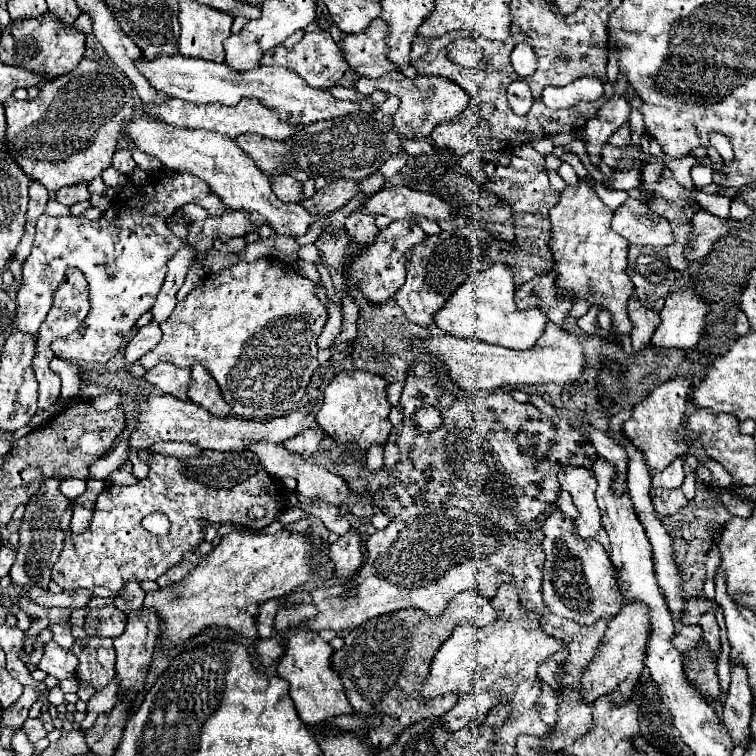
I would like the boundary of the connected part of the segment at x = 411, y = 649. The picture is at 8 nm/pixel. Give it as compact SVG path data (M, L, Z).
M473 590L457 594L445 608L445 612L437 618L427 616L417 608L403 608L391 614L383 614L367 620L365 624L353 628L345 646L337 650L331 658L335 672L339 674L347 698L355 712L359 714L387 714L379 728L369 730L369 740L375 748L385 748L395 742L399 732L409 724L435 718L449 712L459 696L443 696L443 698L423 698L421 686L429 676L429 666L441 644L451 636L453 628L471 622L473 626L487 626L499 618L499 610L493 608L491 600L479 596Z

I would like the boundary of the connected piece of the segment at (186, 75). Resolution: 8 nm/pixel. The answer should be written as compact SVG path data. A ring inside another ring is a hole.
M161 56L157 60L143 60L139 62L139 70L147 80L151 82L153 88L173 96L181 98L193 104L207 104L207 102L219 102L219 104L237 104L241 98L259 98L263 104L269 108L275 108L281 116L281 120L293 122L293 124L311 124L317 120L329 120L335 116L345 116L349 112L365 110L371 112L373 104L369 100L363 102L341 102L333 98L327 90L321 88L311 88L295 76L295 72L287 68L271 68L271 66L261 66L253 68L249 72L235 72L231 70L225 62L217 64L211 60L203 58L187 58L187 56Z

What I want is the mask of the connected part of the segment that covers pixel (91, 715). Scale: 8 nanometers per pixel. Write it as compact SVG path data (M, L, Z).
M113 678L109 686L105 686L101 692L97 692L89 702L87 702L87 716L85 720L79 724L81 730L89 730L91 724L95 722L95 718L101 712L111 712L113 706L117 704L117 692L119 692L119 678Z

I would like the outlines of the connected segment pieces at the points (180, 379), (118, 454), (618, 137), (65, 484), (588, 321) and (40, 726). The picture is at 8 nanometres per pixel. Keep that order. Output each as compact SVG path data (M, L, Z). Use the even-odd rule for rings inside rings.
M161 362L145 374L145 380L167 394L173 394L179 400L187 400L191 384L191 368L179 368L175 364Z
M121 440L113 452L109 452L109 456L103 456L99 458L97 462L91 464L89 472L95 480L105 480L125 458L127 458L127 448L129 448L129 442L127 440Z
M625 122L611 138L609 138L609 144L613 146L627 146L631 142L631 126L629 122Z
M67 478L59 484L59 490L63 496L67 496L69 500L73 500L75 496L83 494L85 492L85 480L79 480L79 478Z
M592 306L584 316L577 320L578 326L587 334L596 334L600 330L599 324L594 323L597 313L598 307Z
M27 718L25 724L23 724L23 732L27 734L27 738L35 744L37 740L45 738L47 736L47 730L45 730L45 724L41 718Z

